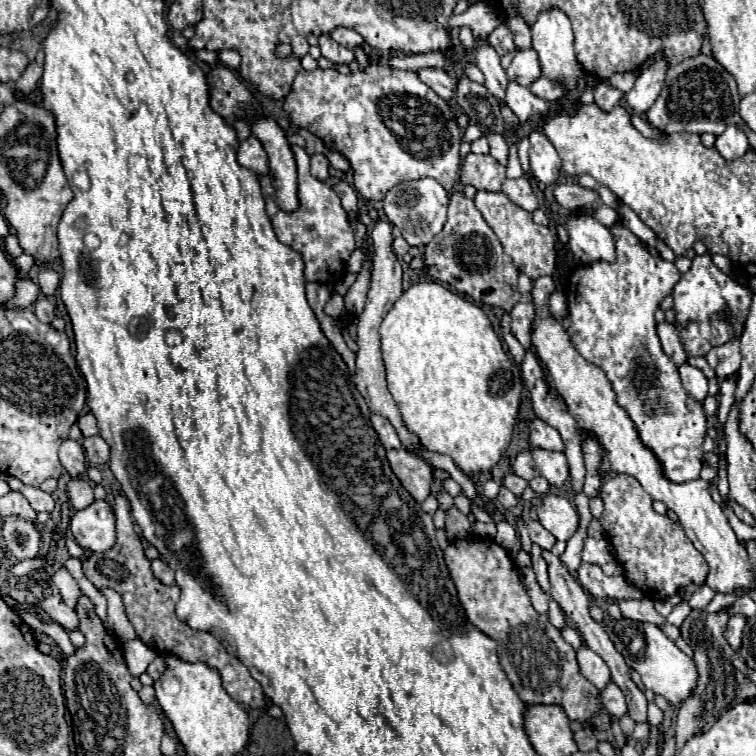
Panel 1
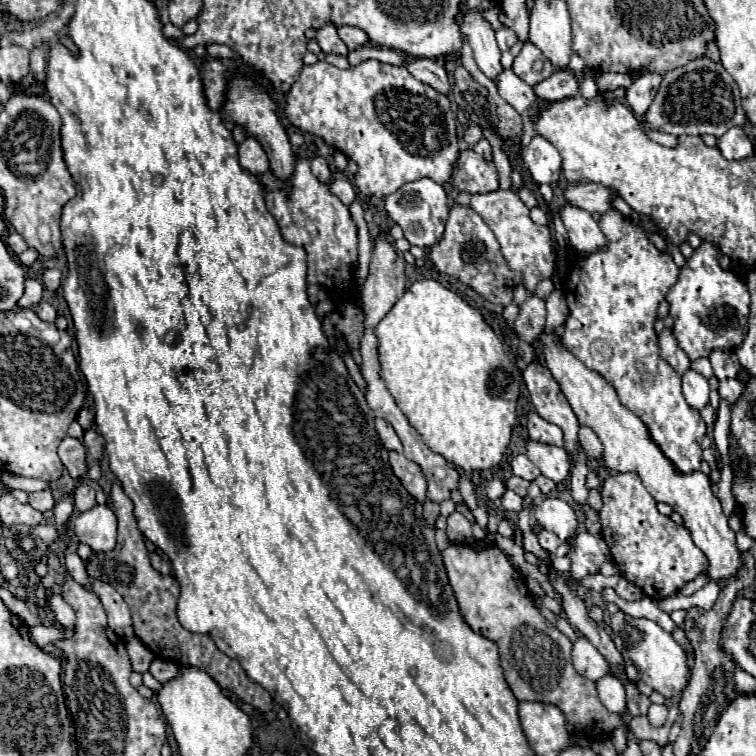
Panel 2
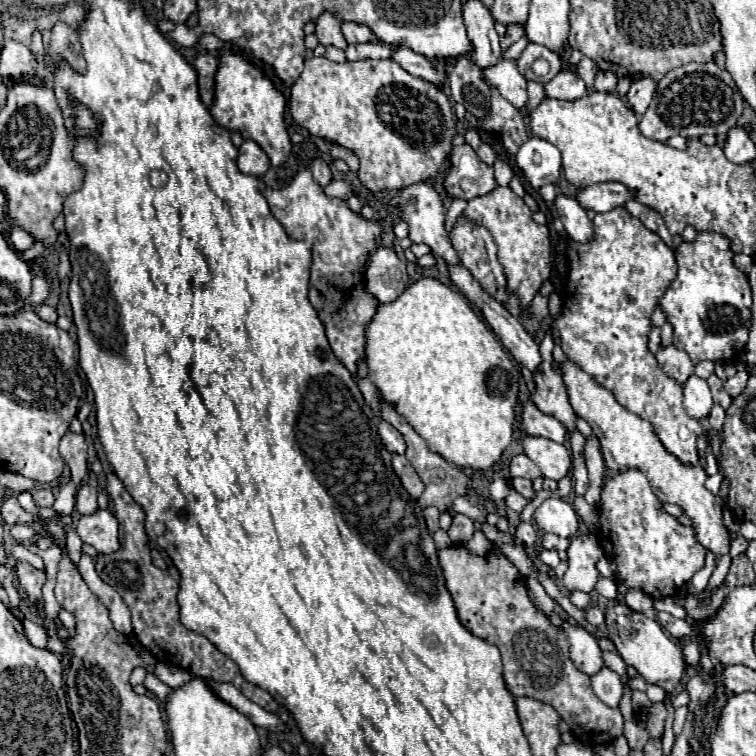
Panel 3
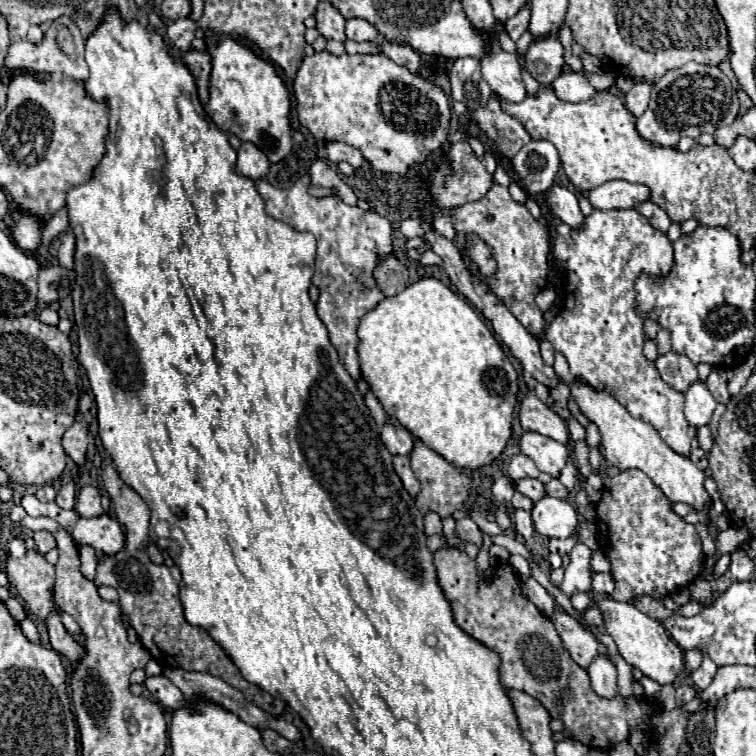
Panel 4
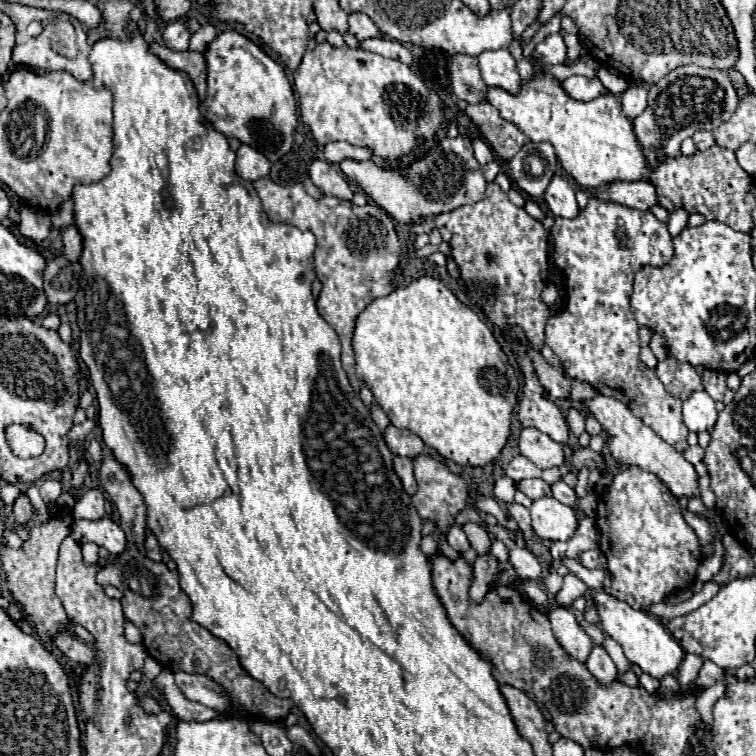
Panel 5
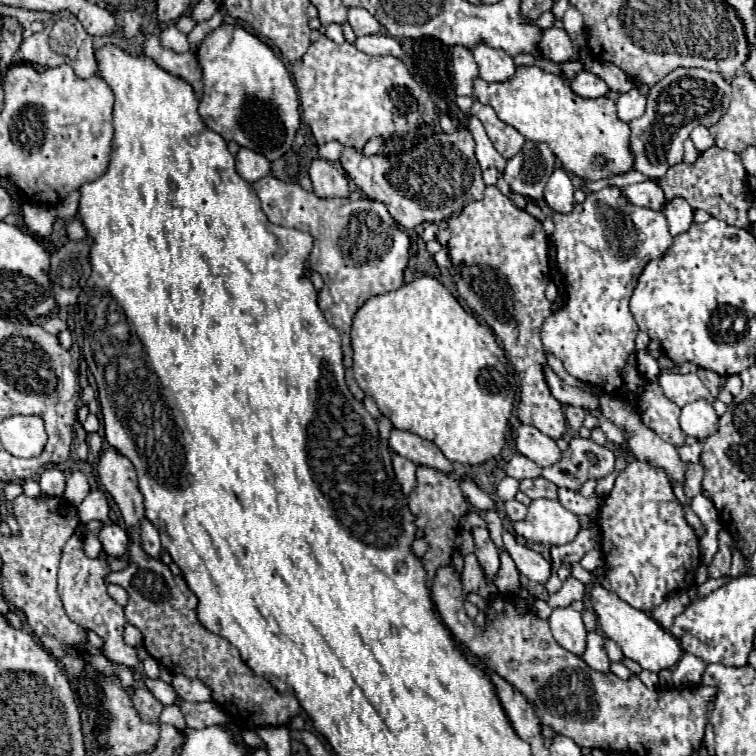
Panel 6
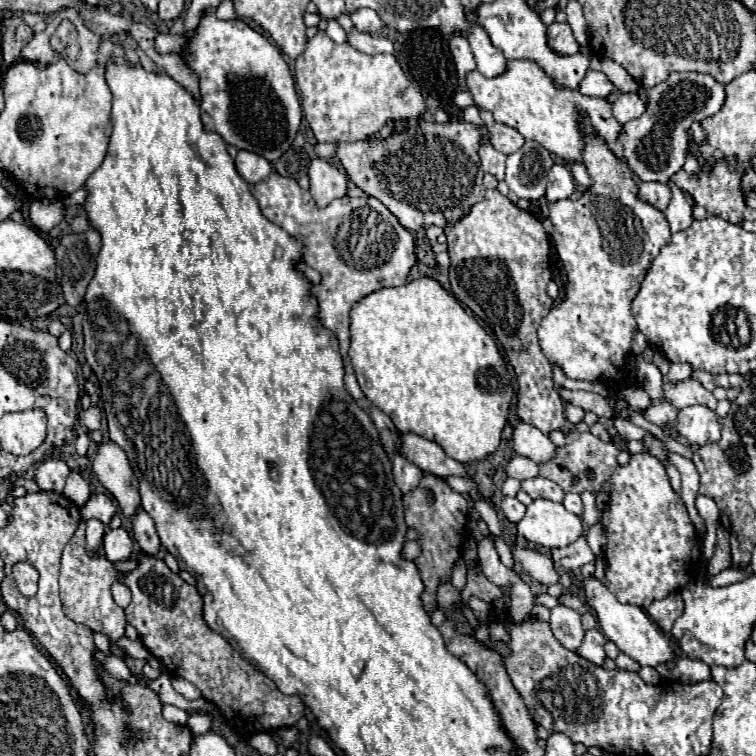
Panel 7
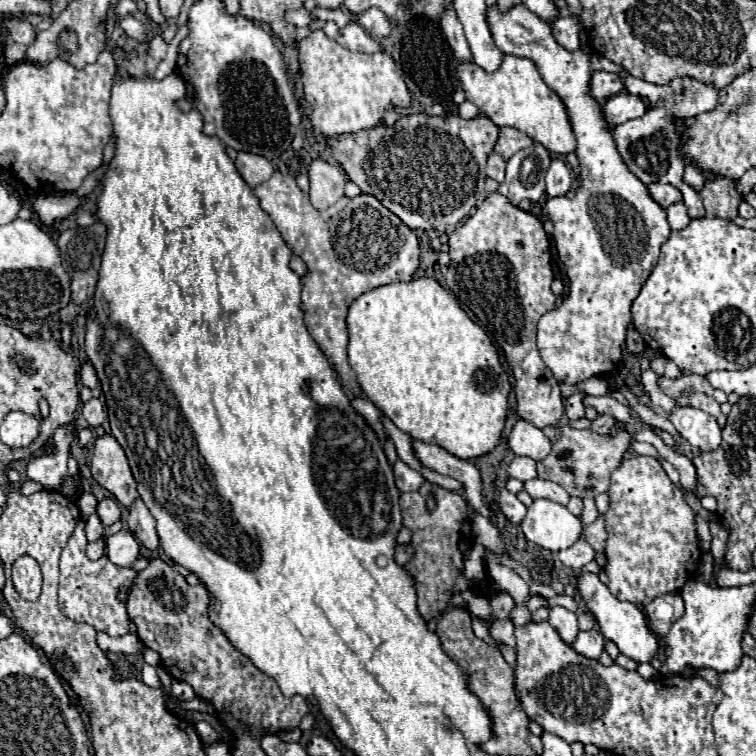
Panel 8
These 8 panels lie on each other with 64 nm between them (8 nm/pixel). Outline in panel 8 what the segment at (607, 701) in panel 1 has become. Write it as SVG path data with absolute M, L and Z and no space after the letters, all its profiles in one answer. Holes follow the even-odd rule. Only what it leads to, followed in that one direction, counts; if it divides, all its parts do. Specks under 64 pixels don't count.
M596 628L588 632L578 632L576 640L572 642L572 648L586 658L600 658L600 652L604 650L604 638Z

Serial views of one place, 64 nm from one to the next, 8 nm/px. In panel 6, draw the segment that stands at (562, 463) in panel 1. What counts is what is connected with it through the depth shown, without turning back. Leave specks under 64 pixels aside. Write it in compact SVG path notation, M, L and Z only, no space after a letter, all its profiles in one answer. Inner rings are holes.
M524 424L516 430L516 450L522 456L536 462L538 466L554 464L560 458L560 448L550 436L542 434L534 426L524 426Z

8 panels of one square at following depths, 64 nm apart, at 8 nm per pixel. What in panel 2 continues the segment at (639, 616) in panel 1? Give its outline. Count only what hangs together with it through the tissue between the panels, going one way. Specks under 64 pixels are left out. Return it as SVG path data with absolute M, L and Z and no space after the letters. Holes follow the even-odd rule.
M606 588L602 592L602 595L606 601L614 602L622 612L626 612L626 614L630 614L630 616L636 616L636 618L640 618L640 616L650 618L650 620L654 620L656 624L660 624L660 628L664 628L664 630L670 632L670 634L678 628L678 624L672 622L670 614L662 612L662 610L656 606L656 602L654 602L652 598L648 598L648 596L642 598L642 600L638 600L638 602L626 602L626 600L622 600L612 588Z

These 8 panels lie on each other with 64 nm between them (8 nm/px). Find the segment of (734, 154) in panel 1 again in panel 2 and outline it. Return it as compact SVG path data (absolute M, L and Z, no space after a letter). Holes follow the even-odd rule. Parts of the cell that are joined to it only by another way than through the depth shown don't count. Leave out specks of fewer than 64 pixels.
M740 126L730 128L724 136L720 136L718 148L726 160L742 160L754 154L754 146Z

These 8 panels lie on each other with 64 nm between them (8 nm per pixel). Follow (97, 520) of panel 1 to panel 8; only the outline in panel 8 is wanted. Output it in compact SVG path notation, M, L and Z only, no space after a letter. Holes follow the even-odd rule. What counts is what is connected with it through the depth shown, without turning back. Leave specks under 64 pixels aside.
M122 528L118 534L106 538L106 556L116 566L132 568L132 564L140 558L140 544L130 530Z

